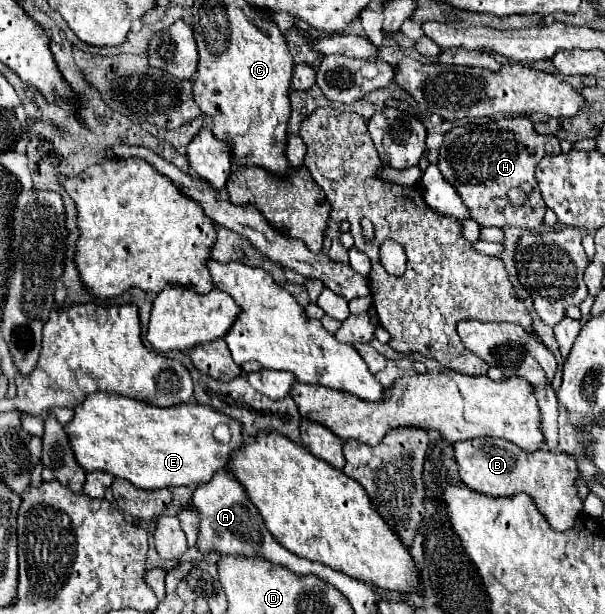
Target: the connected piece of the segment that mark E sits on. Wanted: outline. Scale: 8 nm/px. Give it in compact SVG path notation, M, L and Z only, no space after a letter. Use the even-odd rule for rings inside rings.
M95 392L91 396L87 396L81 404L77 404L73 408L73 418L65 426L65 430L67 430L67 438L69 438L71 450L75 454L75 460L85 472L103 470L115 478L129 480L143 490L205 484L205 482L209 482L209 478L215 472L219 472L227 466L231 452L235 448L243 446L241 424L209 406L201 406L197 402L185 402L185 404L173 406L173 408L159 408L159 406L143 404L139 400L131 400L131 398L119 396L119 394L103 394L103 392ZM219 424L229 426L229 430L231 430L229 442L219 442L213 436L213 430Z

